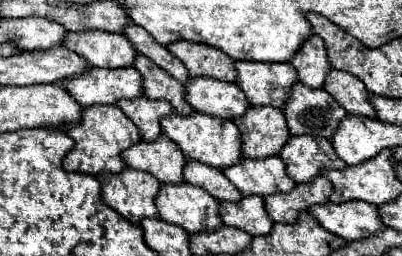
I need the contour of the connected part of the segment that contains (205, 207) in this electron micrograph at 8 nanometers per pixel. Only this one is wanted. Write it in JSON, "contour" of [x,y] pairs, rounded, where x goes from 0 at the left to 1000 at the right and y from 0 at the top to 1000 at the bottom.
{"contour":[[[465,711],[400,719],[386,805],[400,859],[440,875],[470,914],[555,883],[545,789],[505,734],[475,727]]]}

